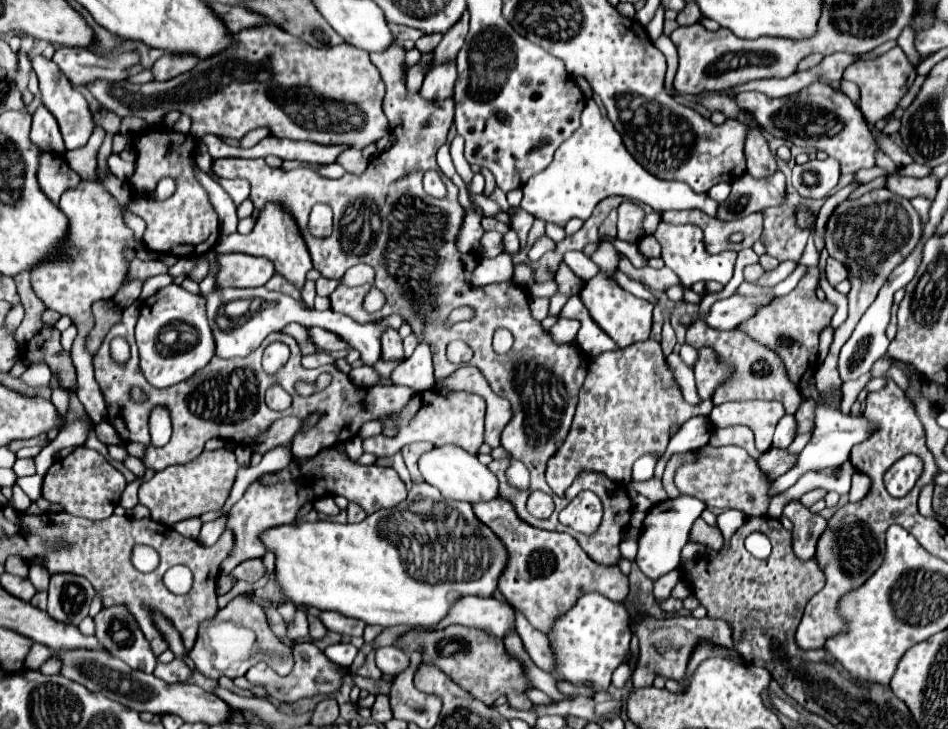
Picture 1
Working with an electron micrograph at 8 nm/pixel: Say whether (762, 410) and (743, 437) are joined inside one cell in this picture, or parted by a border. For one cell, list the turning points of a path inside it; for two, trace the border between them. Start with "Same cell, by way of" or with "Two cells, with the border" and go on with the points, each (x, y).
Two cells, with the border (712, 428), (727, 428), (742, 425), (748, 427), (749, 429), (752, 429), (754, 433), (755, 447), (757, 448), (757, 451), (760, 451), (762, 454)

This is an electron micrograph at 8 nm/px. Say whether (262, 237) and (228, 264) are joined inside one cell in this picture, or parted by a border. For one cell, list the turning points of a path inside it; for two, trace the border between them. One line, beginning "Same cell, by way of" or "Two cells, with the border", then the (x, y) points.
Two cells, with the border (214, 252), (247, 253), (247, 255), (266, 257), (267, 259), (270, 259), (273, 262), (276, 272)

